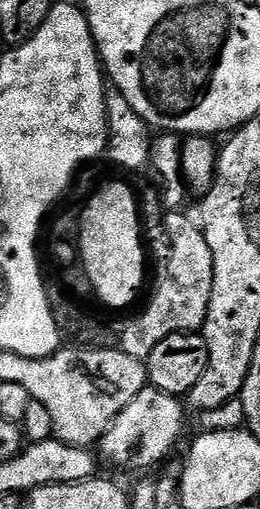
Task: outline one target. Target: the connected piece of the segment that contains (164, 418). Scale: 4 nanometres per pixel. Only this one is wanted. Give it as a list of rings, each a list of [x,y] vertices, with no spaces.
[[[147,385],[145,390],[140,391],[126,405],[124,412],[116,416],[114,423],[97,443],[96,450],[101,461],[110,466],[130,466],[133,462],[139,462],[142,466],[154,466],[162,461],[173,448],[174,441],[181,436],[182,425],[186,422],[187,411],[184,406],[182,411],[178,402],[181,401],[175,395]]]

